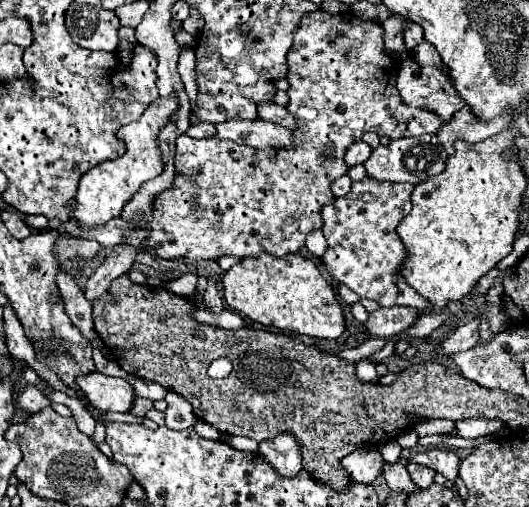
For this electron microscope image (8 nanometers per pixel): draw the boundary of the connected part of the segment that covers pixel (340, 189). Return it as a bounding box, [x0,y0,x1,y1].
[333,174,351,198]

